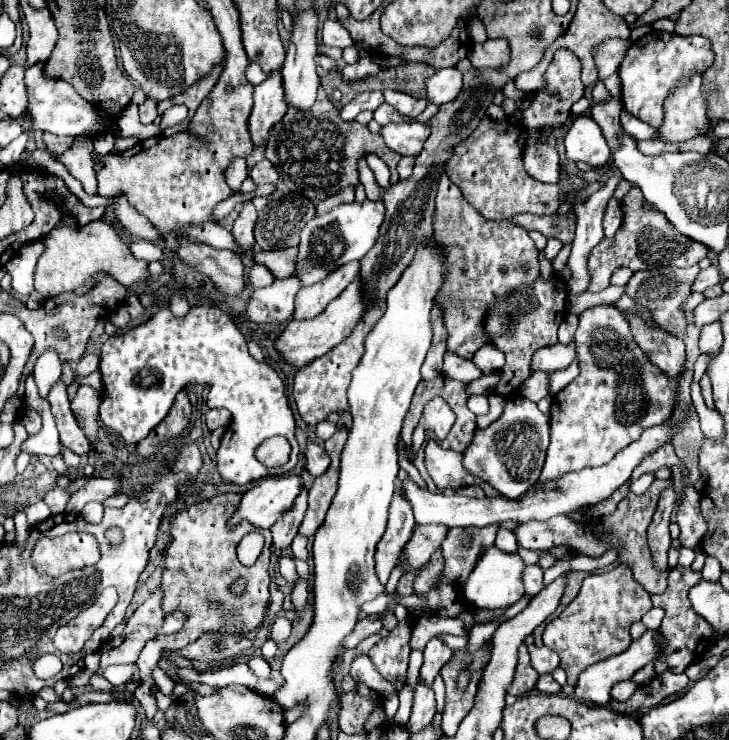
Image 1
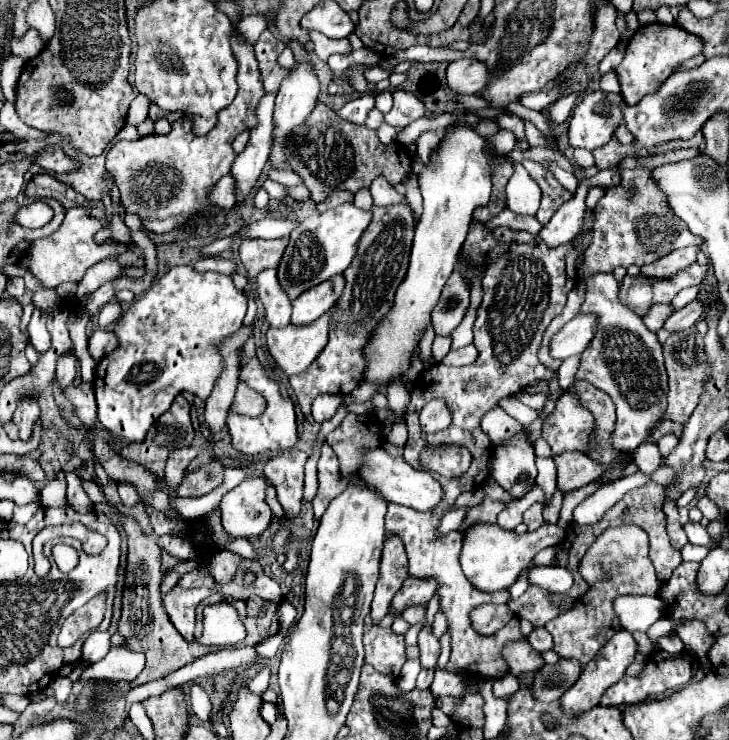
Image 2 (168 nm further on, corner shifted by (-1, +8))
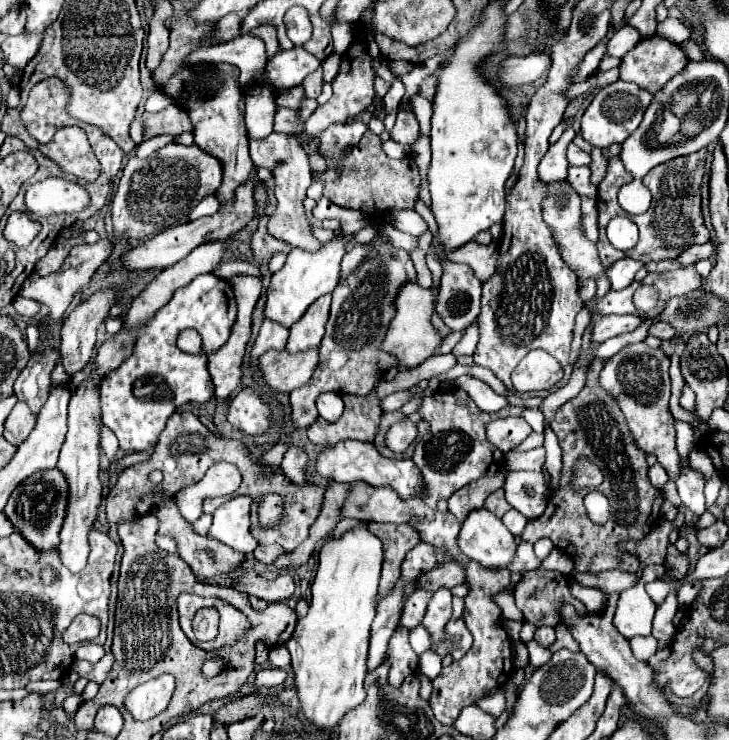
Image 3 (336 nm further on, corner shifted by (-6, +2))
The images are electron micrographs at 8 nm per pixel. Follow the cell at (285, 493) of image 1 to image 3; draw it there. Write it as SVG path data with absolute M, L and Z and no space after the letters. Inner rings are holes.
M235 496L229 502L221 504L213 512L213 524L209 528L209 538L215 538L239 552L251 554L257 546L249 532L249 496Z

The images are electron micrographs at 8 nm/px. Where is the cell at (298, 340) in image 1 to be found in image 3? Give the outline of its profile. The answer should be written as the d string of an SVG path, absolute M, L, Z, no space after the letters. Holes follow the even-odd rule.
M269 350L259 358L259 370L265 384L281 394L291 394L295 388L305 386L309 382L315 366L317 366L317 350L291 354L287 350Z

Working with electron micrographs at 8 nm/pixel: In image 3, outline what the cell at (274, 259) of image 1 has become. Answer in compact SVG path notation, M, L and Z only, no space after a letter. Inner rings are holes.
M265 218L259 222L257 232L253 234L251 248L253 248L253 254L255 254L255 258L257 258L259 264L267 264L275 252L289 252L289 250L291 250L291 246L289 246L287 242L281 242L281 240L273 238L273 236L267 232L267 222L265 222Z

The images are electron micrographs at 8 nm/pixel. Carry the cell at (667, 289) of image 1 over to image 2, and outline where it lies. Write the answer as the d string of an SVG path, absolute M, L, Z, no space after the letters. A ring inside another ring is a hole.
M682 248L676 250L652 264L642 266L642 276L646 278L658 278L658 280L666 280L668 276L676 276L676 272L682 272L684 268L688 268L690 264L696 262L696 252L700 248Z

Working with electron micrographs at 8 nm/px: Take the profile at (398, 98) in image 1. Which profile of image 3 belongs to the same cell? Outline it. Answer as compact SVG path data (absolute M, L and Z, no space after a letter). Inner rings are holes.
M401 108L397 112L397 122L391 130L391 138L399 144L411 146L417 140L417 134L419 134L419 122L417 122L415 114L407 108Z

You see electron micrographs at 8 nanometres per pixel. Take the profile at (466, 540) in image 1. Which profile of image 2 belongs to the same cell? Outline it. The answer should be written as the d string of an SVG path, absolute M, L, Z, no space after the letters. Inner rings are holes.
M484 498L482 504L478 504L478 506L474 506L472 510L466 512L466 516L464 516L464 524L460 526L460 532L466 532L472 524L478 524L478 522L494 524L494 522L496 522L496 516L498 516L502 510L504 510L504 504L502 504L502 502Z

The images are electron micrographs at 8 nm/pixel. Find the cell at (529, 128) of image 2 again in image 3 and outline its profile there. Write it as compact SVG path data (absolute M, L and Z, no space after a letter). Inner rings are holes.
M569 166L568 168L567 180L573 184L573 188L575 188L581 196L595 198L595 196L597 196L597 188L589 182L589 176L591 176L591 170L589 170L587 166Z

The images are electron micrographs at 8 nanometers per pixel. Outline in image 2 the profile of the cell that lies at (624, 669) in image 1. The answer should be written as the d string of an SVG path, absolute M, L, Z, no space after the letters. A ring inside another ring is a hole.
M624 630L624 632L618 632L618 634L598 652L598 656L582 670L578 682L576 682L572 688L568 688L568 692L564 692L564 696L560 698L562 708L568 710L568 712L578 714L578 712L586 712L586 710L590 710L592 706L596 706L596 704L600 702L602 694L604 694L612 684L616 684L616 682L624 676L626 668L634 662L636 652L638 652L638 644L636 644L634 636L632 636L630 632L626 632L626 630Z

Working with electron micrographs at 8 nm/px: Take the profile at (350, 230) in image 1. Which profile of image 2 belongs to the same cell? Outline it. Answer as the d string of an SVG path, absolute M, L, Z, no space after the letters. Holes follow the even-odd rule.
M344 202L322 214L304 218L290 234L290 242L278 268L278 280L288 296L294 300L304 290L332 278L334 274L344 272L344 268L348 268L352 262L352 256L356 256L356 244L360 242L360 236L368 228L370 220L372 212L354 206L354 202Z

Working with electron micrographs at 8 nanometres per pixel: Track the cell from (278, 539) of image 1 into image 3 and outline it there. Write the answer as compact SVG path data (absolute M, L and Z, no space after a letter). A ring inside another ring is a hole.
M291 446L281 462L285 476L293 484L305 484L305 468L307 468L307 454L299 446Z

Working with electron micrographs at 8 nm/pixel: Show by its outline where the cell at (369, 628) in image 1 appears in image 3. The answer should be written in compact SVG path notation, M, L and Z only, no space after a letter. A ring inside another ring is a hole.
M459 562L443 564L443 566L437 566L429 572L425 572L417 582L419 582L419 588L431 590L431 592L435 592L439 586L453 588L453 586L465 582L465 566L461 566Z

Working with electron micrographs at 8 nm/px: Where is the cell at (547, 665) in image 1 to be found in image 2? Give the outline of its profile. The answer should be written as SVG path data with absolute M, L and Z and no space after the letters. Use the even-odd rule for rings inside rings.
M536 628L530 636L528 636L528 642L530 646L538 652L538 654L544 654L548 650L552 650L552 636L546 632L546 628Z

